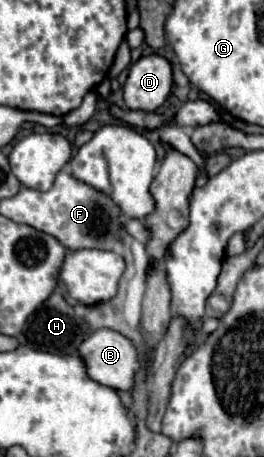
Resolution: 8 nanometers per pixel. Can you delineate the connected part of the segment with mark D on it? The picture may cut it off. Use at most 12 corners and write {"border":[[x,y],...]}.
{"border":[[148,54],[130,66],[124,104],[152,112],[172,86],[172,66]]}

